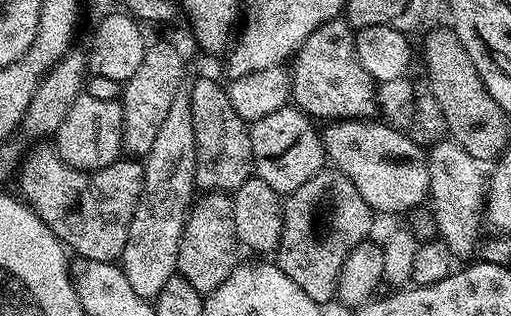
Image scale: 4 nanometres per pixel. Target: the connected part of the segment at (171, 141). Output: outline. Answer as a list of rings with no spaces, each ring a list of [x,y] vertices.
[[[181,88],[170,104],[168,115],[158,124],[158,137],[150,147],[150,152],[143,155],[144,191],[138,200],[138,208],[134,212],[134,220],[130,220],[130,232],[126,236],[124,251],[120,253],[118,262],[122,267],[126,280],[130,280],[130,288],[138,292],[138,296],[154,300],[166,288],[166,280],[177,273],[178,244],[182,240],[184,221],[197,193],[196,184],[196,145],[194,144],[194,116],[190,112],[188,90]]]

